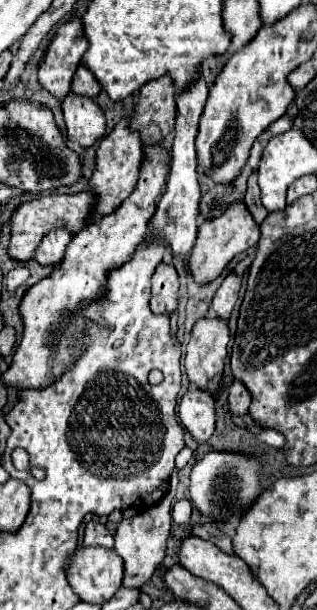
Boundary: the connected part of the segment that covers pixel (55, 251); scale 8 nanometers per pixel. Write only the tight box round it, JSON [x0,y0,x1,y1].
[35,229,71,265]

